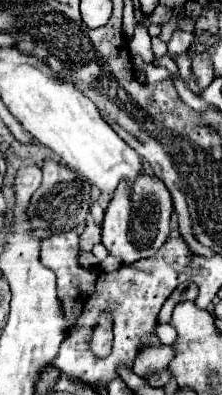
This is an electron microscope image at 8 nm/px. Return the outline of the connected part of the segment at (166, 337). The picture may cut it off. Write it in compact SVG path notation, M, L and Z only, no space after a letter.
M158 324L155 334L159 338L162 344L171 346L176 338L177 332L170 324Z

